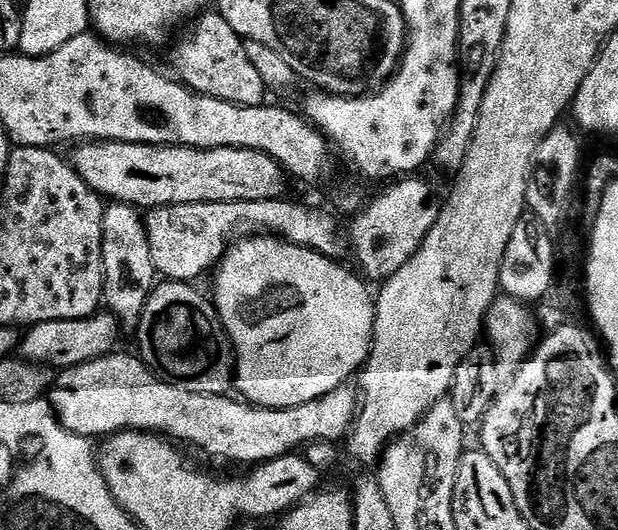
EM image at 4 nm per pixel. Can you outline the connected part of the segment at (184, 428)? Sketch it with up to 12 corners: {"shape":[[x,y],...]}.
{"shape":[[139,355],[55,377],[67,432],[163,434],[259,466],[343,441],[348,386],[258,408],[180,389]]}

